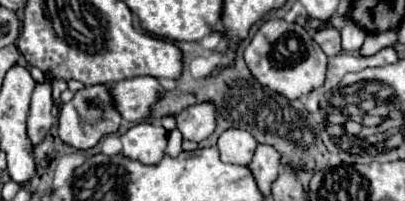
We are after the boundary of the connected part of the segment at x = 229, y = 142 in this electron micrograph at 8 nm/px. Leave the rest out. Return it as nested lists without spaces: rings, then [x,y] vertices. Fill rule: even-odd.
[[[230,128],[218,138],[218,150],[220,150],[222,162],[228,162],[228,164],[248,166],[256,146],[258,142],[246,130]]]

